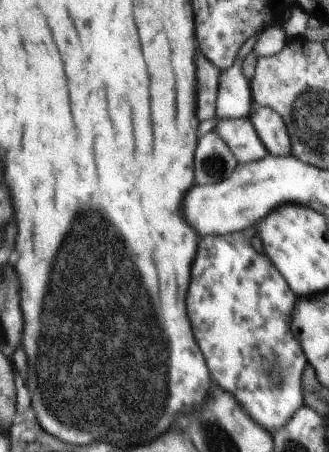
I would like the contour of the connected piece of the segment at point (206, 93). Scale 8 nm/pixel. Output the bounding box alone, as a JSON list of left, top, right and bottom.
[196,47,220,121]

